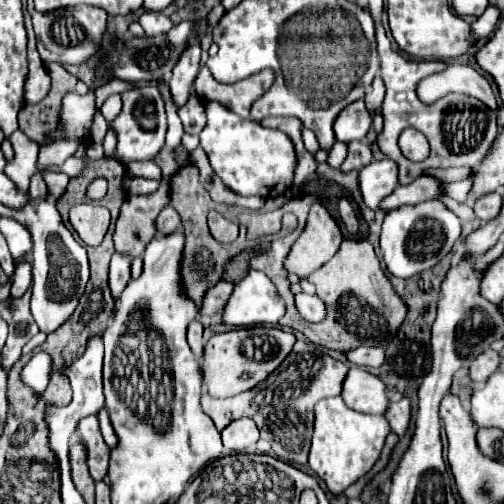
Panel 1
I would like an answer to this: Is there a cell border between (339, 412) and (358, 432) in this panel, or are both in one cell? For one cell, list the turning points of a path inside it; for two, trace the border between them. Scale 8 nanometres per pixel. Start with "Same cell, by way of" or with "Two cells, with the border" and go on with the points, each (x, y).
Same cell, by way of (341, 429)

